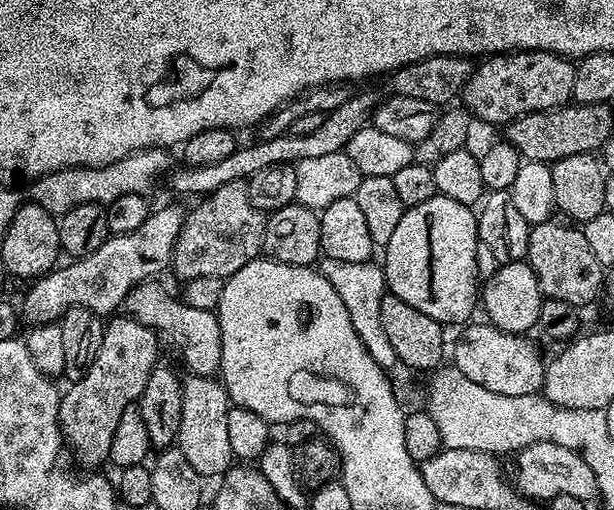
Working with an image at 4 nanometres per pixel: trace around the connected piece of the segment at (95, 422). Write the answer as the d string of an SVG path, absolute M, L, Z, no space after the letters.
M112 317L107 320L104 328L104 340L98 349L98 357L94 357L94 365L90 365L90 373L86 373L86 377L82 377L78 382L71 384L67 390L60 396L60 434L64 436L65 440L76 450L76 455L80 458L81 468L84 469L100 469L108 463L110 457L110 445L114 442L114 429L118 426L118 421L122 417L122 413L127 407L133 406L140 397L142 391L146 388L147 379L151 375L152 368L157 365L158 358L156 358L156 339L158 340L157 332L153 331L151 327L142 325L138 320L131 317L123 317L124 319L116 319L120 317Z

